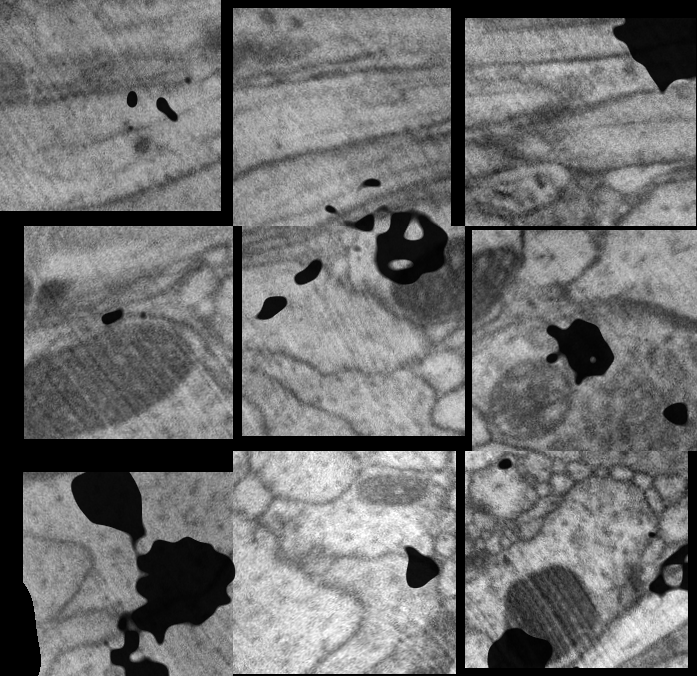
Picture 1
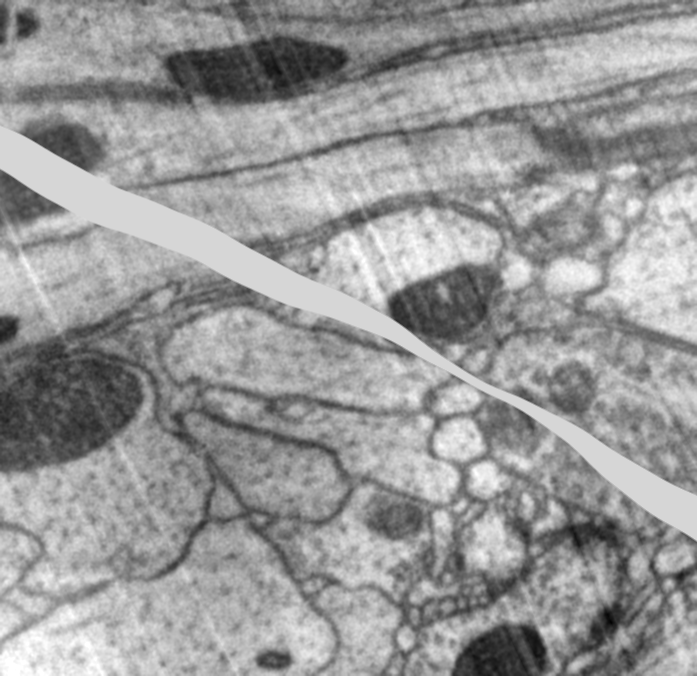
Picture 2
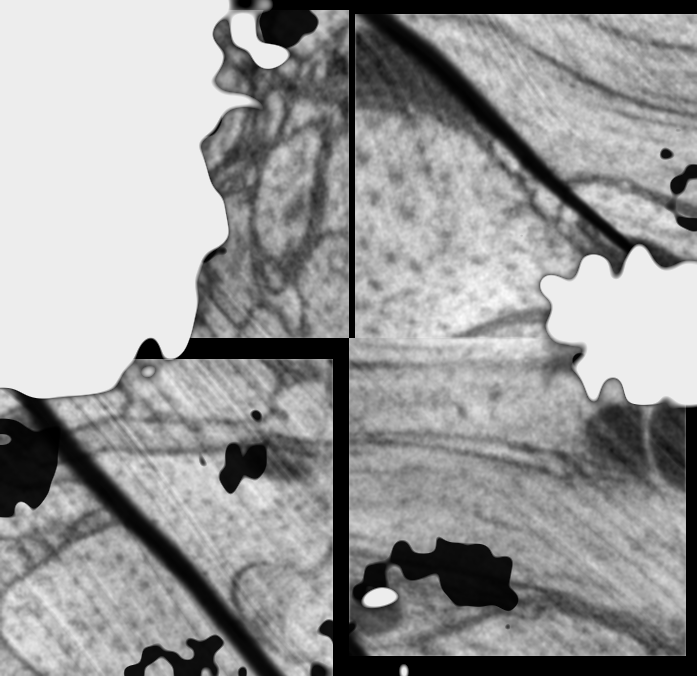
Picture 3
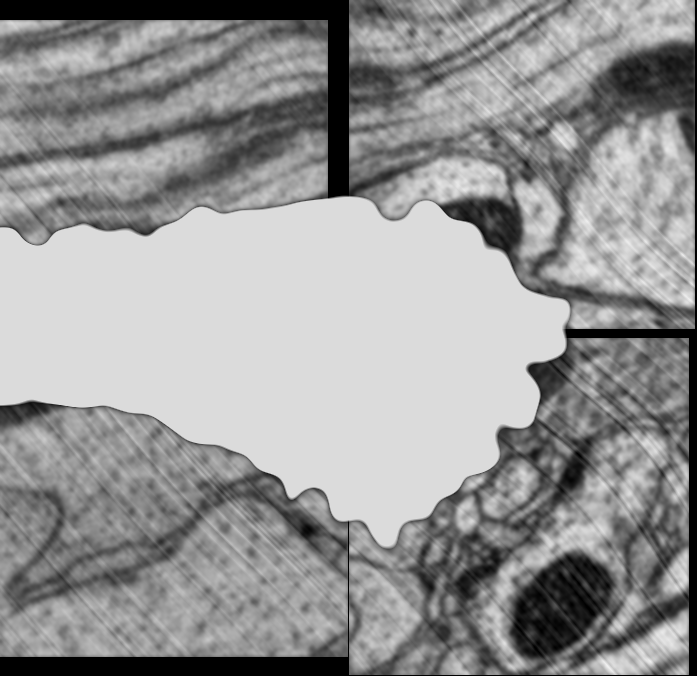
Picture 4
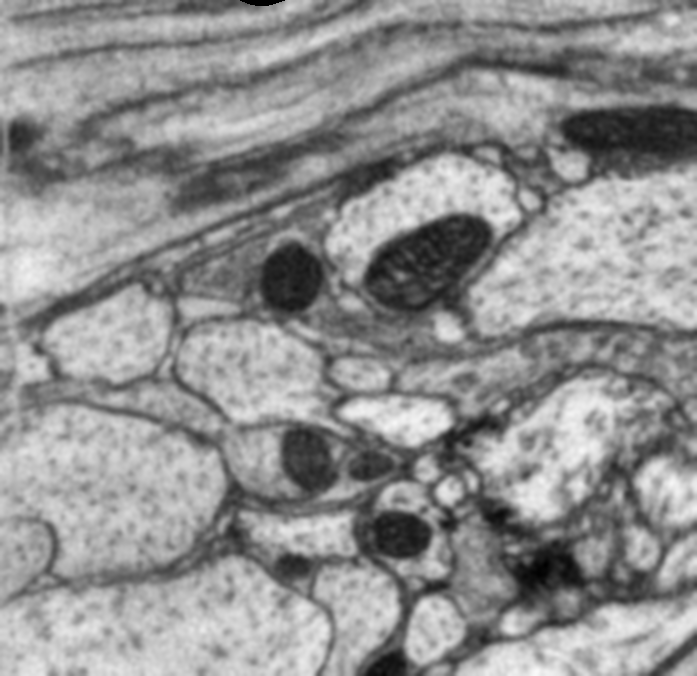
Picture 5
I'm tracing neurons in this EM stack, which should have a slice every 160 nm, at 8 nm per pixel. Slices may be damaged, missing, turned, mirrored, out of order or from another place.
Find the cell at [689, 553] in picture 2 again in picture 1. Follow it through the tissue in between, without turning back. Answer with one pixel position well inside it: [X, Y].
[679, 524]

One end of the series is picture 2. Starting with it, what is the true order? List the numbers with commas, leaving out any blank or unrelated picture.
2, 1, 4, 3, 5

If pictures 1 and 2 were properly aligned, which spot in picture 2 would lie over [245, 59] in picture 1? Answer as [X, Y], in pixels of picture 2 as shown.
[248, 73]

